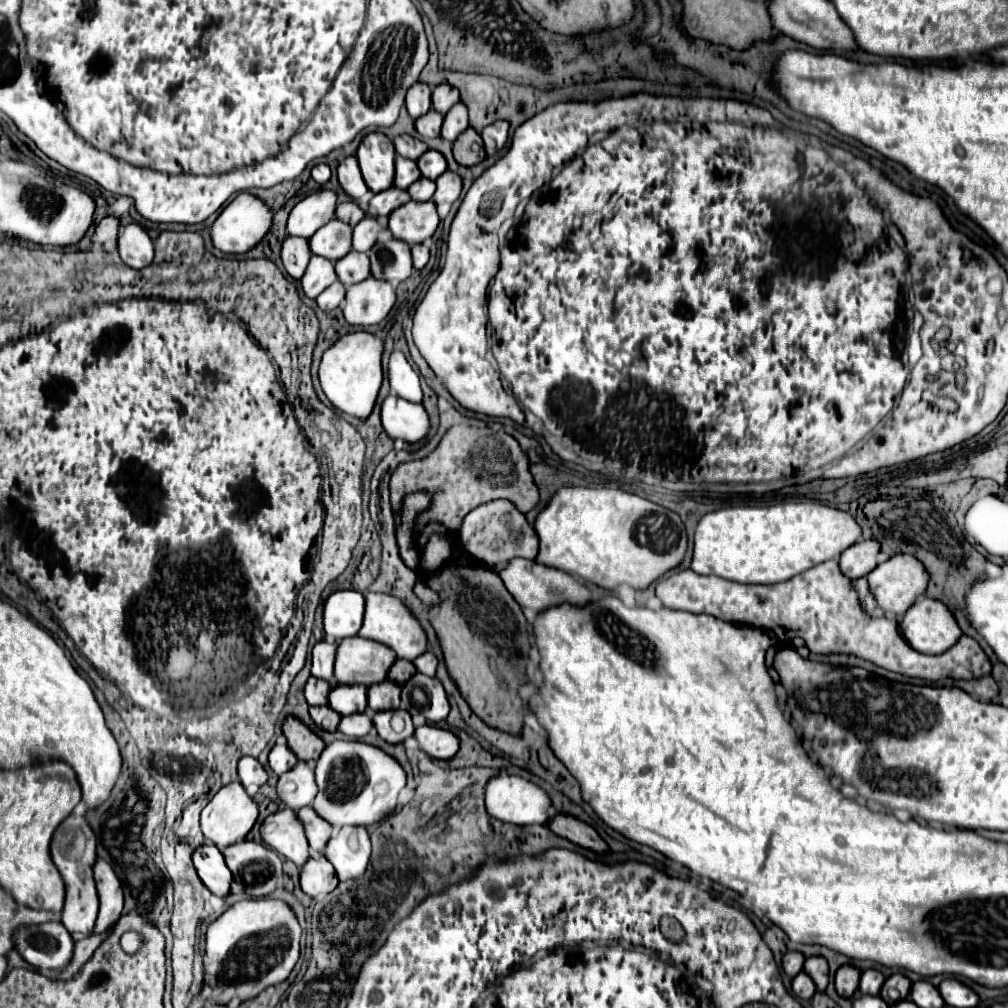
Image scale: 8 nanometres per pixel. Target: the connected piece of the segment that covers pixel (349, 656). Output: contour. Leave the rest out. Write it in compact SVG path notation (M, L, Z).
M359 635L337 641L335 681L345 685L375 685L387 679L389 667L395 663L389 647L363 639Z

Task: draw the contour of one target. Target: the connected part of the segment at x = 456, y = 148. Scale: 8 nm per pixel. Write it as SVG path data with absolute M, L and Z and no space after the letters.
M471 127L467 131L463 131L463 135L459 135L459 139L453 143L453 155L455 155L455 161L459 165L471 167L471 165L477 165L477 163L481 163L485 159L485 151L481 151L481 153L473 153L471 151L473 143L483 145L481 135L475 129L471 129Z

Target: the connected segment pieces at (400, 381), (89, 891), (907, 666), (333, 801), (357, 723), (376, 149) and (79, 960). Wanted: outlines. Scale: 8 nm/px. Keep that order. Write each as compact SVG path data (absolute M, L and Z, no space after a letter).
M393 351L389 357L389 381L391 393L401 395L403 399L409 399L413 403L421 403L423 391L419 373L411 367L411 363L405 359L401 351Z
M71 813L57 827L51 841L51 857L65 883L65 907L63 907L61 923L67 927L69 933L91 935L97 919L97 907L99 907L95 879L93 879L93 865L97 861L97 839L91 827L87 825L85 817Z
M825 561L785 583L775 585L741 585L721 577L703 577L691 569L679 569L655 583L655 595L667 609L683 609L691 613L707 613L721 621L759 627L777 637L777 645L767 653L767 665L773 663L777 649L789 639L801 637L811 653L853 653L875 665L897 671L907 677L937 681L943 677L977 679L991 673L991 663L979 643L963 635L951 649L939 655L925 655L911 649L897 633L897 621L885 617L867 617L857 603L857 593L851 581L839 573L837 561Z
M333 741L321 753L315 767L319 793L313 801L317 815L327 819L335 829L345 825L369 827L381 821L397 805L397 795L405 787L405 771L381 749L359 741Z
M369 713L363 715L349 715L349 717L341 717L337 731L343 733L347 739L361 739L363 735L367 735L371 731L373 723L369 719Z
M369 133L363 137L357 149L357 161L367 187L373 193L393 187L395 177L395 147L393 141L381 133Z
M107 933L103 935L93 935L93 937L87 937L87 939L81 939L75 943L75 955L71 959L71 963L55 977L55 981L69 981L93 955L93 951L101 945L101 941L105 939Z

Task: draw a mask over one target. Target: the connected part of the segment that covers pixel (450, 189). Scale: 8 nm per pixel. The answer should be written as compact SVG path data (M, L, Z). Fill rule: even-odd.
M447 171L435 183L437 183L437 191L433 195L433 203L437 207L451 207L461 195L461 177L453 171Z

